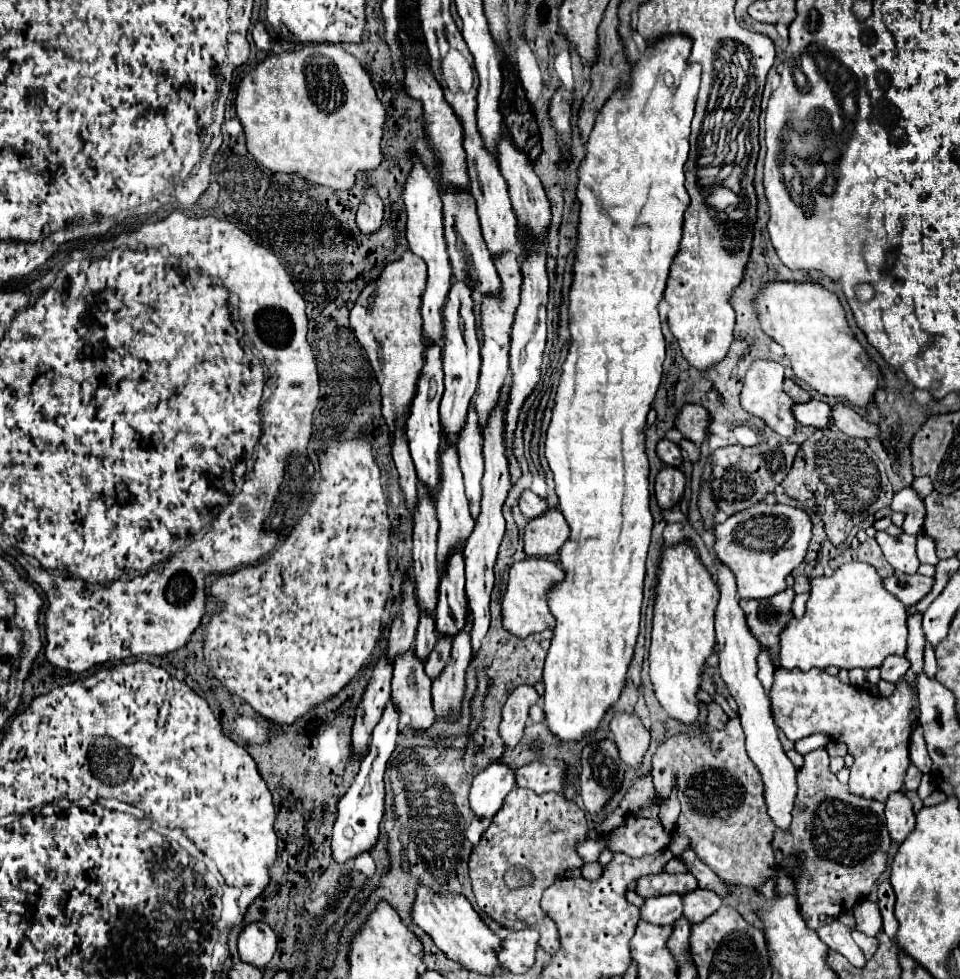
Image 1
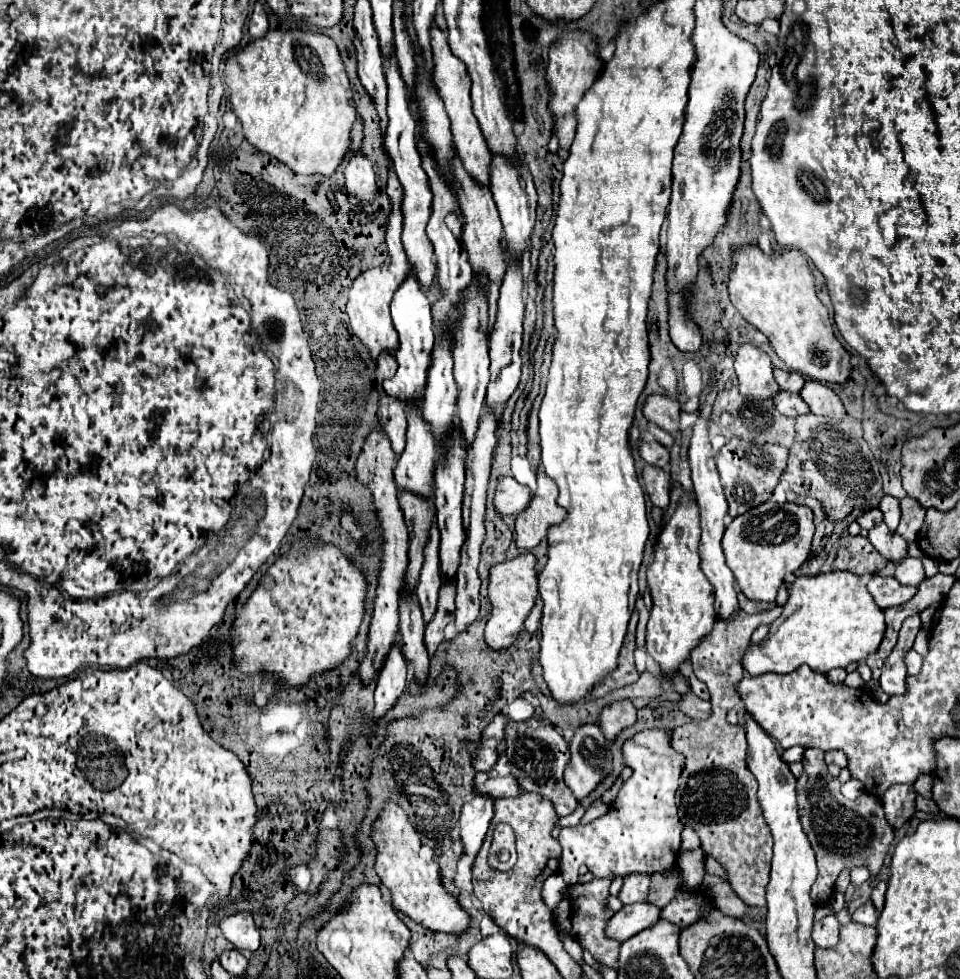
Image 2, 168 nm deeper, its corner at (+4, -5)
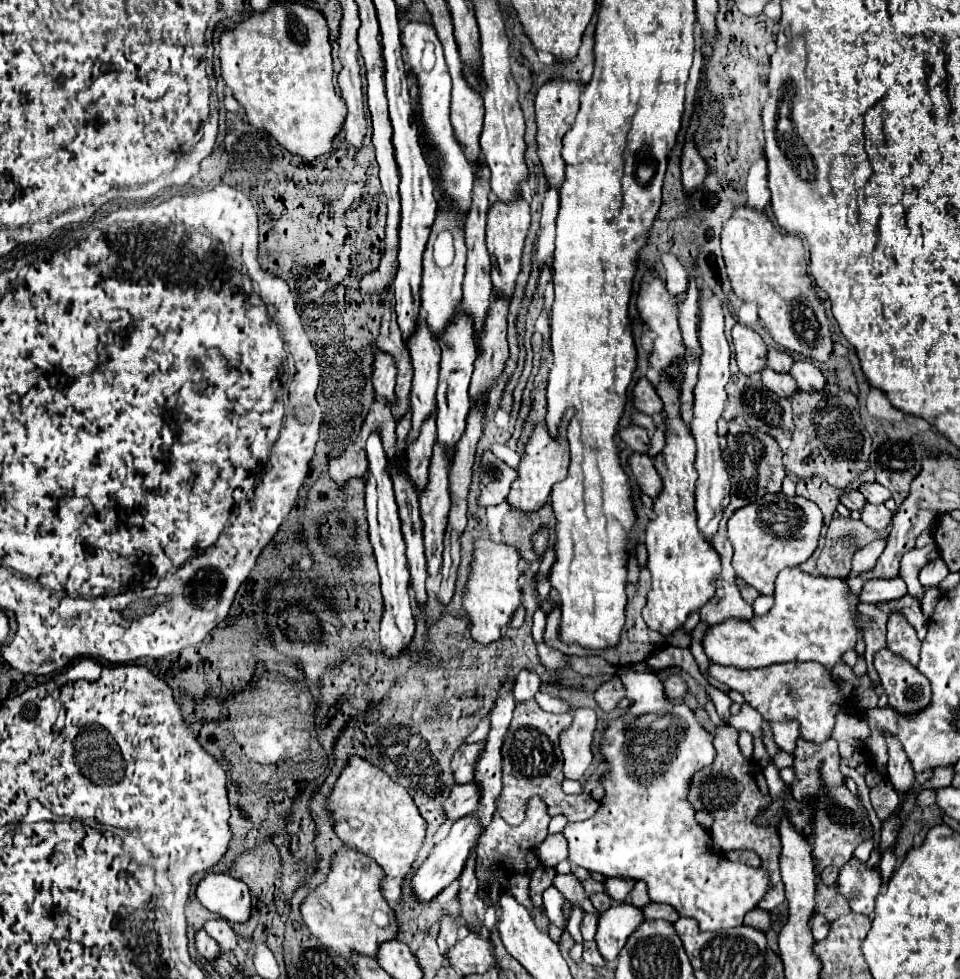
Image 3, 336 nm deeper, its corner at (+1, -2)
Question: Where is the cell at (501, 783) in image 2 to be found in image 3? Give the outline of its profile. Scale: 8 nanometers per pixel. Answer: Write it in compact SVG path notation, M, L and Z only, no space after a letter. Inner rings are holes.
M470 782L470 784L456 784L450 792L450 798L444 804L446 816L448 818L462 818L468 816L472 812L478 810L478 800L482 798L482 792L478 788L478 784Z

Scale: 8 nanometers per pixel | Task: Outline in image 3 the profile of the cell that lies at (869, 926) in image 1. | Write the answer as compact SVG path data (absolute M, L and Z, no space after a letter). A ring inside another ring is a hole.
M850 860L838 876L840 892L848 898L852 912L870 916L874 912L876 896L880 892L882 880L880 874L872 868L866 868L862 862Z

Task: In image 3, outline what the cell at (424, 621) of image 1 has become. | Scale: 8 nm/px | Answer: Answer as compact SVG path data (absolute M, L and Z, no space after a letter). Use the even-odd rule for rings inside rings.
M434 444L434 454L430 462L430 482L426 490L420 494L420 516L424 522L424 546L428 560L428 574L438 576L442 568L442 552L444 552L444 532L448 528L448 510L450 510L450 484L448 484L448 466L450 460L440 444Z

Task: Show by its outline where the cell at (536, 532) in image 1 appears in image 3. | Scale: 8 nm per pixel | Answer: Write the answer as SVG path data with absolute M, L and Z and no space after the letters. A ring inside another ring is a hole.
M544 424L536 426L534 436L528 440L528 444L524 448L524 458L518 468L518 480L512 484L506 502L510 504L512 510L520 510L524 514L536 514L548 502L552 486L566 478L566 470L568 470L568 444L566 444L566 440L552 438Z

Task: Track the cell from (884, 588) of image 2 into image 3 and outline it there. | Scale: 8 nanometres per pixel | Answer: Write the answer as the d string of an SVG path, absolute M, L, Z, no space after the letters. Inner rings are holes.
M894 576L890 580L882 580L882 578L874 578L868 580L860 592L860 600L862 602L888 602L888 600L898 600L902 596L906 596L906 582L900 576Z

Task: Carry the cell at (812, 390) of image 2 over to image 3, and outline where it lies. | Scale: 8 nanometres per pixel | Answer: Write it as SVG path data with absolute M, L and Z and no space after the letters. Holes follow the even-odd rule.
M798 360L794 362L790 370L792 378L804 392L824 392L826 388L826 378L824 374L810 362L810 360Z

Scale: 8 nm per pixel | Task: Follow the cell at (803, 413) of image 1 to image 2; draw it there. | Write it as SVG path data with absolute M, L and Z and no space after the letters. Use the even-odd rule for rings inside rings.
M777 391L773 395L773 403L785 417L799 417L799 415L809 413L809 407L807 407L807 403L803 401L803 397L799 393Z

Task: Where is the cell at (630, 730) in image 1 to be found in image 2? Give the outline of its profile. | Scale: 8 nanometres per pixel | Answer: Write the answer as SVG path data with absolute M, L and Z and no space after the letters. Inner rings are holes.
M621 699L621 701L613 701L611 705L603 707L601 715L599 715L599 727L605 733L605 737L611 741L619 735L621 729L631 727L637 719L637 709L633 707L633 703L629 699Z

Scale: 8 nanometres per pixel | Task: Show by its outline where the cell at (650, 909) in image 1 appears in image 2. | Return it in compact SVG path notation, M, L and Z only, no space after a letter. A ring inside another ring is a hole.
M647 901L643 903L633 903L633 905L623 905L621 911L617 911L605 927L605 937L615 939L617 943L627 941L629 937L637 935L645 927L651 927L659 919L659 909L649 905Z

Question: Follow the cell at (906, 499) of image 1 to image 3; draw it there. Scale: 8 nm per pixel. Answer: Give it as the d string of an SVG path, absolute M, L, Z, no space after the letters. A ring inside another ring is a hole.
M878 482L874 484L862 484L860 492L864 494L864 498L870 502L870 504L884 504L886 500L890 500L890 490L880 486Z

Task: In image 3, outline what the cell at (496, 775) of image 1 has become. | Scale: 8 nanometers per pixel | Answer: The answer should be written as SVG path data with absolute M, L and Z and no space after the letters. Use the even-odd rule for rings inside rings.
M470 814L470 816L462 816L462 820L456 820L450 834L436 844L436 848L432 850L432 854L428 856L428 860L414 872L412 876L412 888L414 888L414 894L420 898L420 900L432 900L436 898L450 882L458 880L458 876L462 874L462 868L466 866L466 860L470 858L470 852L476 848L480 836L484 832L484 826L482 822L478 820L476 814Z

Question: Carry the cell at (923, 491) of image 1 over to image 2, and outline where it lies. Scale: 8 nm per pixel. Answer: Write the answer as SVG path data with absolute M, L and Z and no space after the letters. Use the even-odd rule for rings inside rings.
M905 497L899 503L899 507L901 507L901 520L896 532L907 542L916 541L923 525L925 509L921 505L917 505L917 501L913 501L911 497Z

